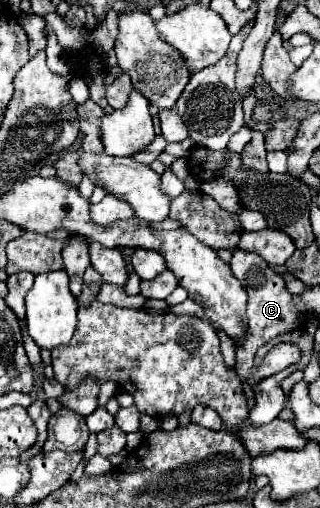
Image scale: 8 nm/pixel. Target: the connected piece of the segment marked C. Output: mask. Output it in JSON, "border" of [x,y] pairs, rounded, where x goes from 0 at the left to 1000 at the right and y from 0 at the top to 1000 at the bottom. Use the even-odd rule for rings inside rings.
{"border":[[[738,490],[719,522],[731,530],[738,549],[756,553],[756,561],[763,561],[763,569],[775,577],[775,612],[769,612],[775,616],[775,644],[769,644],[763,671],[738,687],[738,711],[744,711],[738,734],[750,738],[756,750],[781,754],[800,691],[825,675],[838,675],[844,667],[856,667],[869,659],[888,659],[888,656],[938,644],[944,632],[950,632],[950,624],[931,616],[925,600],[913,596],[913,581],[900,577],[881,541],[869,541],[863,533],[850,533],[850,526],[813,502]]]}

